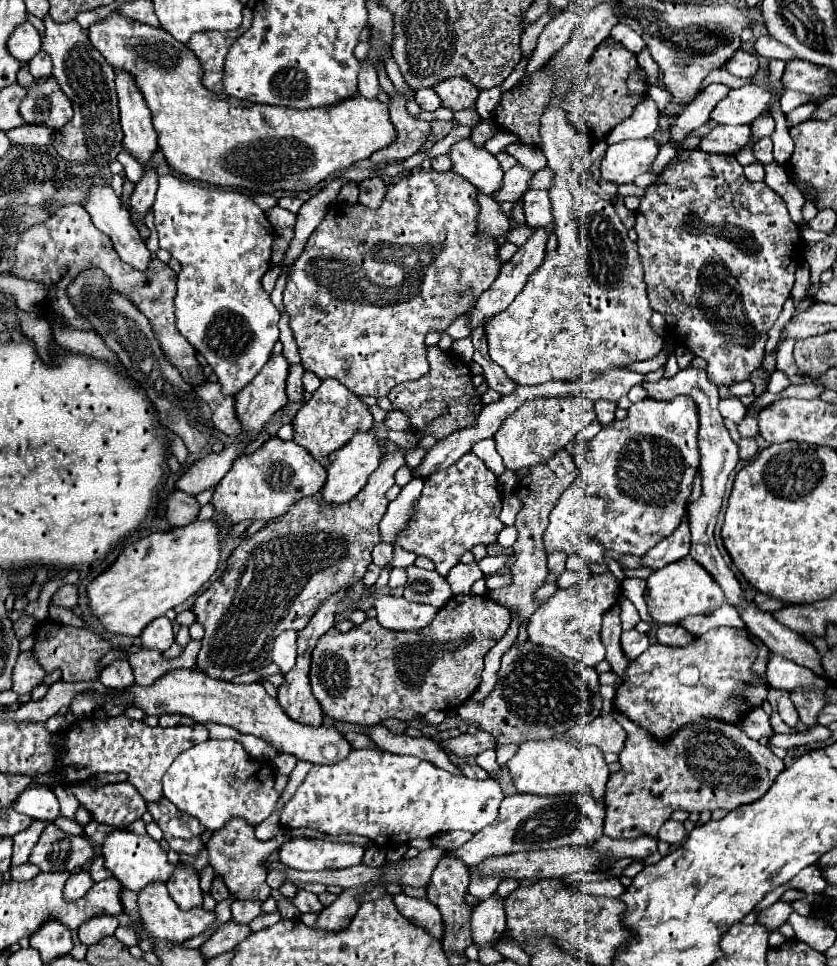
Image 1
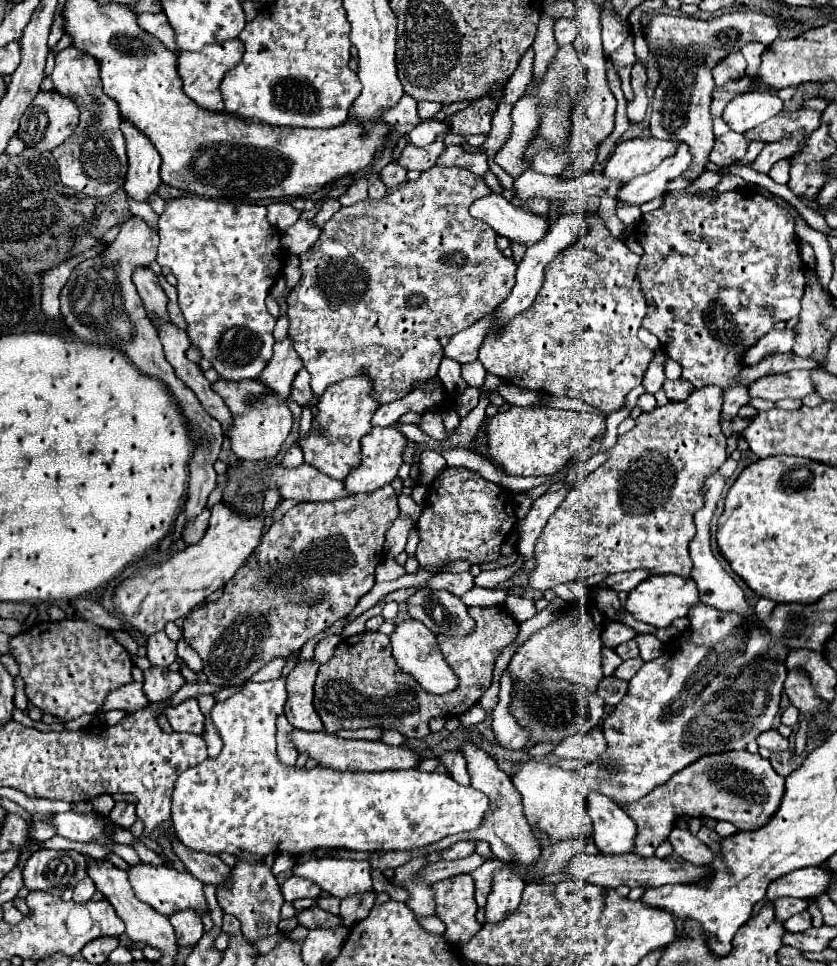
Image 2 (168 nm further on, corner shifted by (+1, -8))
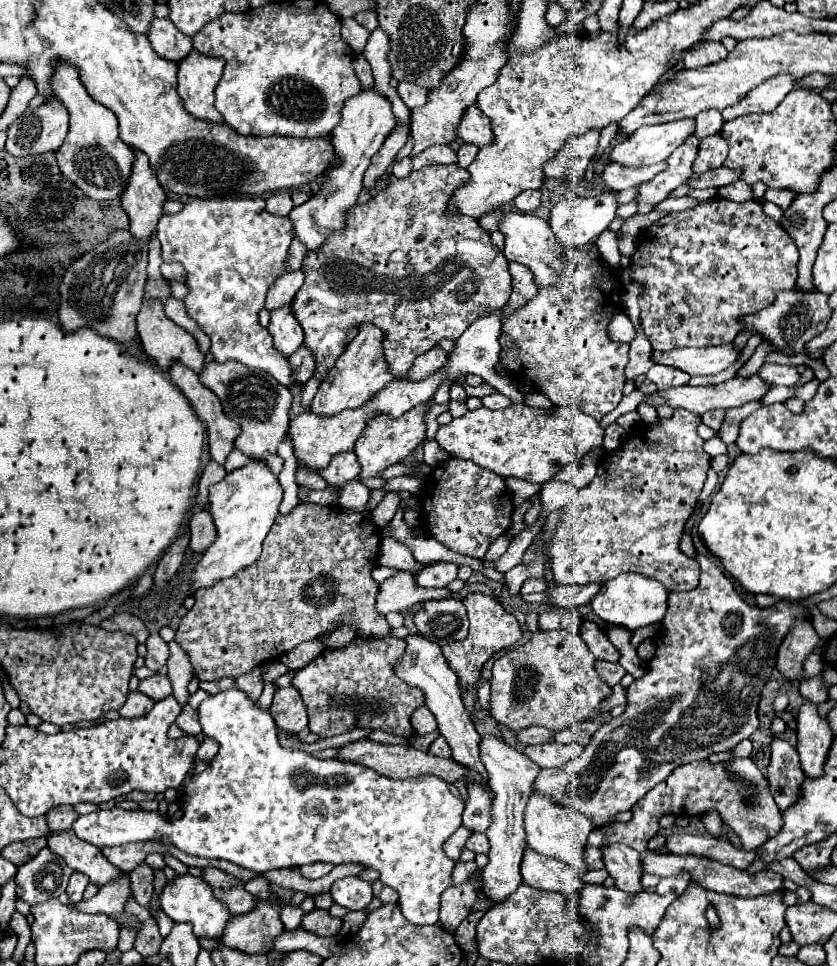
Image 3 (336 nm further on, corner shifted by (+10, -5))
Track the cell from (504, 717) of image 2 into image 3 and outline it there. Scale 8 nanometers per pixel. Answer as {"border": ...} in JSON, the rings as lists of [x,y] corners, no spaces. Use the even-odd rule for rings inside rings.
{"border":[[[528,726],[520,732],[516,732],[516,740],[522,744],[544,744],[554,738],[554,732],[542,726]]]}

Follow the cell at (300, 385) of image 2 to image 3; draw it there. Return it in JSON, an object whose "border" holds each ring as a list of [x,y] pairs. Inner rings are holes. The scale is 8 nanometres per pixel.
{"border":[[[300,346],[296,350],[296,354],[292,354],[288,358],[288,362],[292,362],[292,368],[294,368],[294,384],[304,384],[306,380],[312,378],[314,374],[314,358],[312,358],[312,352],[304,346]]]}

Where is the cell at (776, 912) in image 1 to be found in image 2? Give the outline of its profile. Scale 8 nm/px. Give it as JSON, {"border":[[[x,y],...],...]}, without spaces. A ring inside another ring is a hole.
{"border":[[[779,897],[775,901],[775,915],[781,923],[785,923],[791,915],[805,911],[809,907],[807,899],[793,899],[793,897]]]}

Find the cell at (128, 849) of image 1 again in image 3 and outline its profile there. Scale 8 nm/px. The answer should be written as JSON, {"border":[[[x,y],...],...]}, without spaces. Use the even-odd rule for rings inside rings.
{"border":[[[176,874],[174,880],[168,880],[162,892],[158,894],[160,908],[174,920],[174,922],[190,922],[194,926],[194,934],[208,936],[208,938],[220,938],[226,926],[226,920],[230,918],[230,910],[216,900],[212,894],[212,888],[202,880],[192,874]]]}

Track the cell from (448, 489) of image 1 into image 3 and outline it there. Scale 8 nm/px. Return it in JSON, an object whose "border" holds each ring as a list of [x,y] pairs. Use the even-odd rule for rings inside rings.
{"border":[[[450,458],[436,466],[426,478],[416,496],[420,504],[420,522],[428,536],[444,544],[448,550],[484,558],[488,546],[504,534],[512,524],[512,496],[498,474],[478,468],[474,462]]]}

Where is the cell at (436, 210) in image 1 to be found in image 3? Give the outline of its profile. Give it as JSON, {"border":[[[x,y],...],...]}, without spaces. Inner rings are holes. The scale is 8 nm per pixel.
{"border":[[[456,164],[412,170],[408,178],[392,180],[366,204],[354,204],[346,212],[346,226],[332,232],[322,248],[308,250],[302,260],[304,284],[292,300],[292,314],[304,330],[304,346],[312,350],[316,380],[324,382],[338,356],[346,350],[348,332],[366,322],[384,332],[384,358],[394,378],[406,378],[414,360],[436,346],[440,338],[456,340],[478,316],[508,302],[512,282],[506,256],[492,246],[490,234],[476,218],[448,214],[452,194],[468,180],[468,170]]]}

